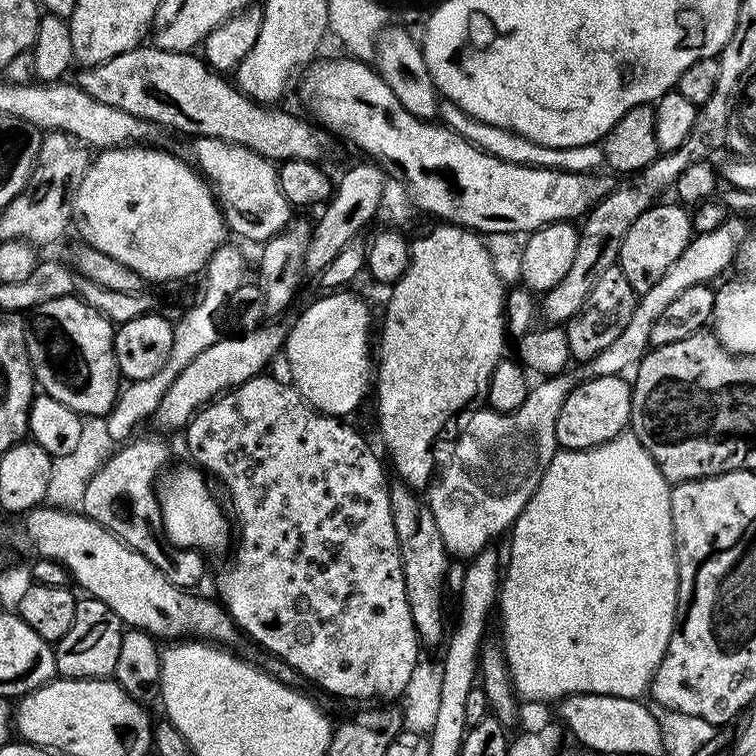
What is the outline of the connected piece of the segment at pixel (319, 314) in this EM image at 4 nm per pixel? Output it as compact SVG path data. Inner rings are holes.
M332 290L327 294L320 294L316 301L297 318L293 324L290 324L288 328L288 339L284 341L284 347L282 349L283 359L288 359L288 372L291 383L300 391L301 396L312 405L318 412L325 412L327 416L334 416L337 418L348 418L348 415L359 406L364 400L364 395L369 395L370 392L370 377L374 372L374 360L368 357L368 331L372 328L372 316L368 313L368 304L360 296L355 296L354 293L348 292L352 290Z

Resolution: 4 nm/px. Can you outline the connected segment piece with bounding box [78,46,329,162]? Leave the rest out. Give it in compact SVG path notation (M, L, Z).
M141 46L126 50L126 54L118 54L102 64L85 67L81 72L84 73L81 74L80 80L78 79L78 87L90 94L90 98L106 102L106 106L114 106L118 110L126 110L126 114L134 114L138 119L146 120L153 126L161 124L164 128L177 128L178 131L185 132L188 138L209 136L225 140L228 144L240 144L273 162L316 162L328 148L329 133L323 127L317 126L311 119L303 120L300 116L279 112L279 107L258 103L240 91L231 79L213 70L199 55L192 52L171 52L155 46Z

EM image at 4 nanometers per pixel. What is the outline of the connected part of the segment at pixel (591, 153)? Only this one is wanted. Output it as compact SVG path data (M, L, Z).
M441 99L438 104L438 116L447 127L454 129L460 136L464 136L472 144L483 148L492 156L502 158L506 162L515 164L533 164L536 168L557 168L563 172L586 172L589 174L597 171L596 167L604 164L604 149L600 144L587 144L586 146L570 146L569 148L551 148L530 142L526 137L519 136L516 132L507 132L505 128L490 126L470 114L466 114L454 102Z

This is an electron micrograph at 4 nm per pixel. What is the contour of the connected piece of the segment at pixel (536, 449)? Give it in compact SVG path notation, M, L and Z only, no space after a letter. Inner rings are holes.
M728 218L718 230L710 230L693 235L692 240L678 254L670 270L650 286L636 301L636 308L626 322L626 330L594 358L577 363L556 376L541 379L540 384L533 383L528 390L526 402L513 412L494 412L491 408L481 407L481 412L467 413L468 421L464 429L456 436L456 445L438 475L427 489L426 508L432 513L442 534L449 557L456 556L461 562L467 562L478 555L482 549L493 543L495 536L509 531L516 519L522 514L526 502L534 494L546 466L556 456L556 423L558 414L569 393L580 384L594 378L619 376L635 369L650 351L650 330L658 322L658 314L690 286L708 284L719 272L733 265L736 247L744 241L746 224L740 218Z

